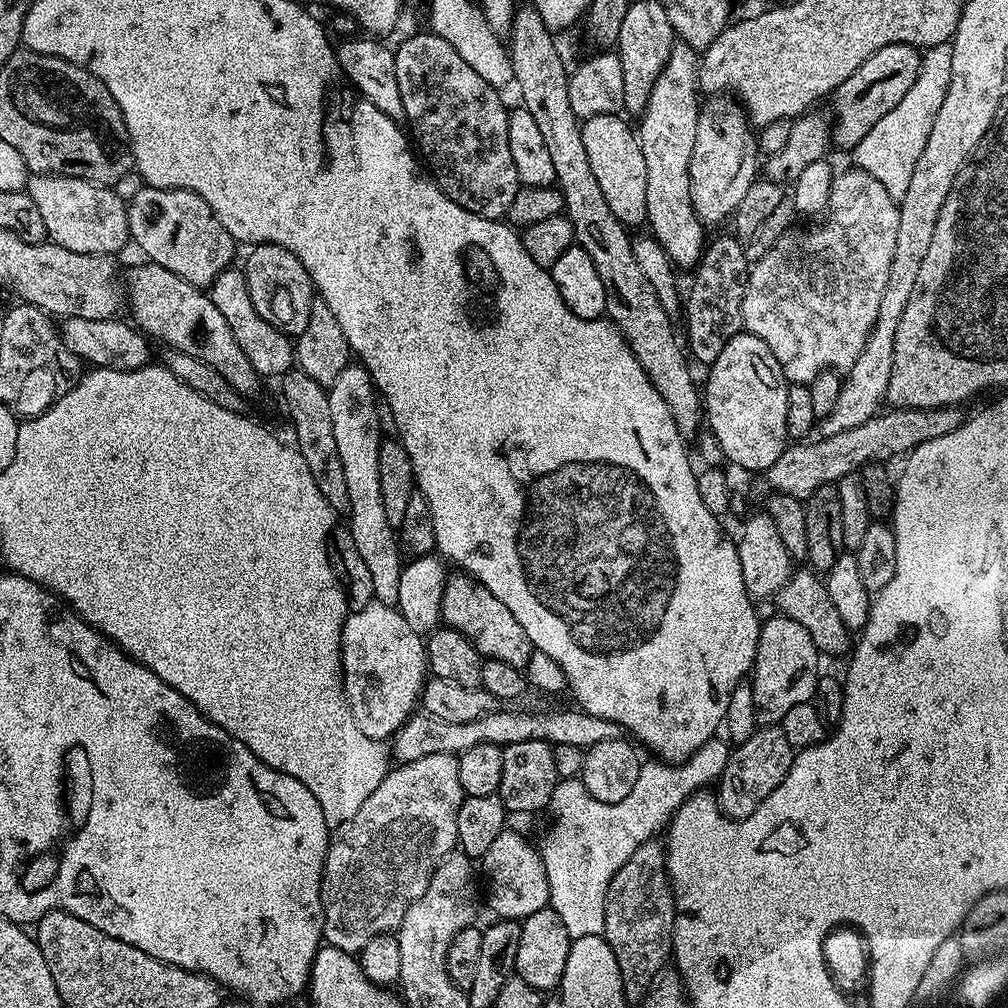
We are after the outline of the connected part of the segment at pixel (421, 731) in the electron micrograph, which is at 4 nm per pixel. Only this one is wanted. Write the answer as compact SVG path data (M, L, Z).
M578 708L574 710L548 710L546 712L510 712L497 709L479 716L473 722L454 723L443 722L418 712L410 716L408 721L392 738L392 754L399 763L417 761L427 754L450 753L459 755L472 746L480 744L496 744L500 747L512 745L514 742L544 740L550 745L572 744L572 746L587 748L600 741L619 739L622 730L608 719L598 718Z

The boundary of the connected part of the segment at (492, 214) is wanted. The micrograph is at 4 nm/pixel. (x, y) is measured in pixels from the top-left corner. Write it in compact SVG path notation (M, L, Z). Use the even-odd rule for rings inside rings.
M424 30L422 34L416 34L408 37L399 47L395 47L395 68L396 77L398 79L398 87L400 88L400 96L402 96L402 104L404 104L405 121L414 129L414 142L421 154L421 157L428 162L432 172L431 175L440 189L443 190L447 197L452 202L458 203L464 210L470 210L471 213L476 213L479 216L488 219L501 219L507 215L511 202L514 202L514 196L517 190L522 186L518 178L517 171L514 165L514 158L511 157L510 142L509 142L509 109L504 106L503 100L500 98L499 89L492 87L486 80L481 78L479 74L473 70L471 66L454 50L454 47L446 42L444 38L433 34L431 31Z

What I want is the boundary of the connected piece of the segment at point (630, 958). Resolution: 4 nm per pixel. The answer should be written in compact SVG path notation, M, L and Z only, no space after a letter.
M653 838L642 842L642 846L630 854L626 866L614 874L606 890L603 938L610 950L614 950L616 965L622 974L624 998L628 1002L643 1001L674 952L676 898L672 883L668 881L668 870L664 867L666 848L658 841Z

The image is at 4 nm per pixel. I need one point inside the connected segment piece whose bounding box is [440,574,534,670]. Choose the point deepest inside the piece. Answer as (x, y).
(466, 606)

